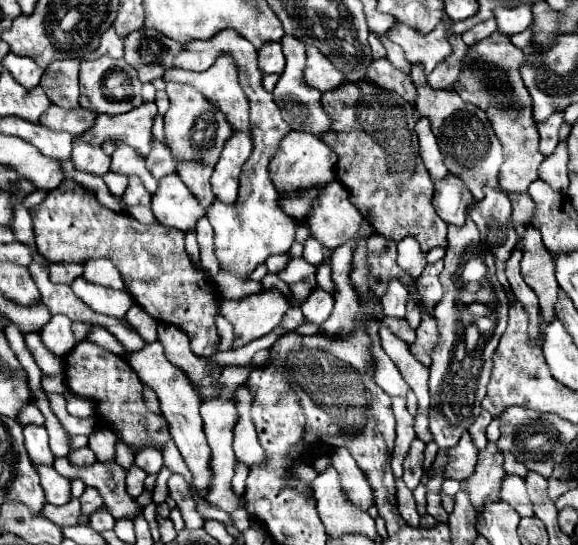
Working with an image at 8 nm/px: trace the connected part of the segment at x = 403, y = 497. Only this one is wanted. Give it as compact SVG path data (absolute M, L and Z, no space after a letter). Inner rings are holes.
M397 479L397 507L409 527L419 527L419 513L415 509L415 499L411 495L411 489L405 487L403 479Z

